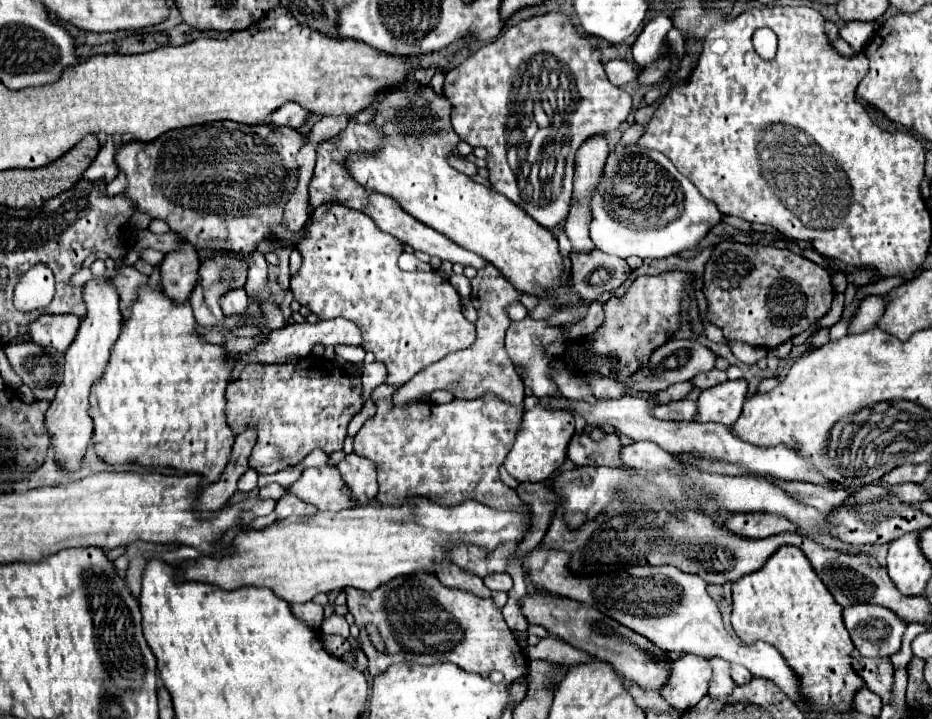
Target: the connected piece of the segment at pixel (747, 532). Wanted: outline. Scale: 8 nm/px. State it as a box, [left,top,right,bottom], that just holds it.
[722,514,794,540]

